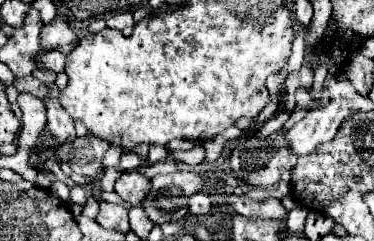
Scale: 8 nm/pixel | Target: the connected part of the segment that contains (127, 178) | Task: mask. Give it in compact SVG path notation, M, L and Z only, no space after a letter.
M126 172L116 178L114 192L118 192L118 196L122 200L130 202L132 206L138 206L146 198L146 194L150 192L150 180L144 174Z

